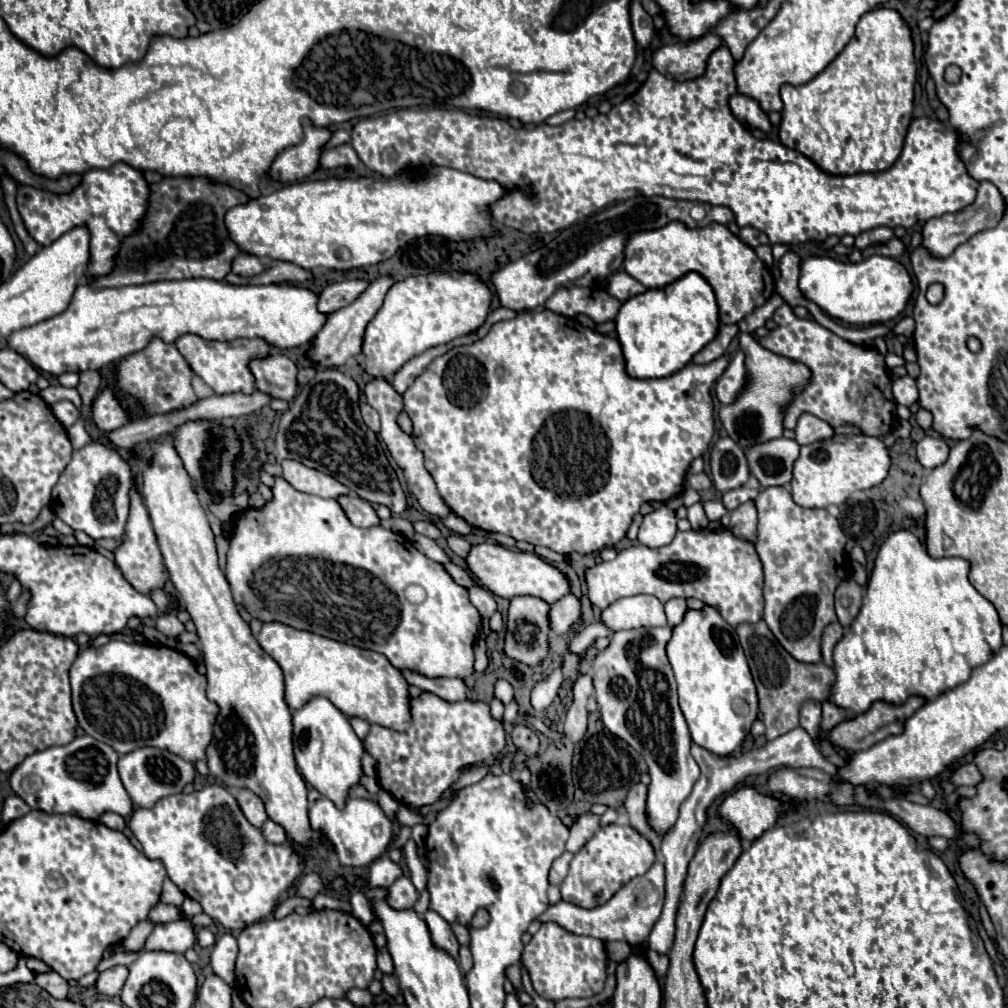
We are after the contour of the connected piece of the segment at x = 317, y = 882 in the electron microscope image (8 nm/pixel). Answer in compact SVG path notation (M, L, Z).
M306 874L298 880L298 896L304 896L304 898L314 898L324 888L326 884L320 878L320 874Z

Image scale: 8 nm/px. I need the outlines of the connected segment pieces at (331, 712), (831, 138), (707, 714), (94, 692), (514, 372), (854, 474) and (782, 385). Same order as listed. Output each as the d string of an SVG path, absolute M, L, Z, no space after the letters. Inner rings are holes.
M316 696L306 706L292 712L292 724L294 724L292 734L294 758L300 774L322 796L332 800L338 808L344 808L350 788L358 786L360 778L364 776L362 772L364 744L354 734L350 720L330 700Z
M876 8L872 12L866 12L856 26L854 38L816 78L802 86L782 86L780 94L784 110L780 122L780 142L802 152L806 158L810 158L830 174L846 176L886 170L894 164L904 146L906 130L912 120L914 82L916 62L908 22L900 16L898 10L892 8Z
M704 606L700 610L688 608L682 622L678 626L674 626L674 630L672 630L672 638L666 644L666 654L668 654L668 662L674 670L674 676L676 676L678 702L680 702L680 710L688 722L692 740L698 746L710 750L712 754L718 754L718 756L732 754L742 744L746 734L750 732L750 726L758 714L756 686L754 686L748 662L746 662L744 650L740 648L740 642L736 640L736 630L712 606Z
M110 640L100 648L88 646L78 654L70 668L70 686L78 726L92 738L104 740L118 754L154 746L188 762L206 760L206 746L212 742L212 728L220 708L206 698L206 676L200 674L194 660L180 650L156 644L130 644L124 640Z
M550 310L526 314L520 312L512 320L502 320L492 324L488 334L474 344L464 344L448 350L444 356L434 358L424 372L414 380L414 384L402 394L404 410L408 412L412 424L414 424L414 444L424 454L424 466L432 474L440 496L450 506L452 512L462 516L470 526L482 528L486 532L500 532L508 534L516 540L526 540L534 546L546 546L550 550L562 552L562 554L590 554L598 552L602 548L614 546L618 540L622 540L628 532L628 526L632 522L632 516L640 510L642 502L658 500L666 502L668 498L682 492L684 474L690 466L690 462L696 456L704 456L712 434L714 434L714 406L710 396L710 384L718 380L718 376L724 372L724 368L730 362L730 354L720 356L720 360L714 360L712 364L694 364L688 362L680 372L674 372L672 376L660 378L660 380L636 380L630 378L624 368L624 356L620 352L620 342L616 338L604 336L592 328L580 326L574 318L554 314Z
M834 434L828 440L814 442L800 448L800 456L792 470L792 498L804 508L826 508L830 504L840 506L850 498L854 490L866 490L878 486L890 468L888 448L897 440L893 434L883 439L874 436Z
M740 332L740 348L746 354L746 386L732 404L726 404L718 410L718 416L728 436L736 440L742 450L748 450L752 444L782 436L784 412L788 410L788 404L810 384L812 372L806 364L788 360L786 356L764 348L758 338L748 332Z

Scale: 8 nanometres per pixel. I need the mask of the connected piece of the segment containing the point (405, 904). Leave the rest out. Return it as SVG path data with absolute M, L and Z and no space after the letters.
M406 876L396 880L396 884L392 884L386 890L386 902L394 910L408 910L408 908L414 906L416 900L418 900L418 892L412 886L410 878L406 878Z

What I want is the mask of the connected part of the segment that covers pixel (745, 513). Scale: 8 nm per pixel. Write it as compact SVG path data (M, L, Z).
M748 500L748 504L740 504L740 508L736 508L730 514L730 532L738 538L738 540L748 540L748 542L756 542L756 524L758 524L758 516L756 516L756 506L754 500Z

